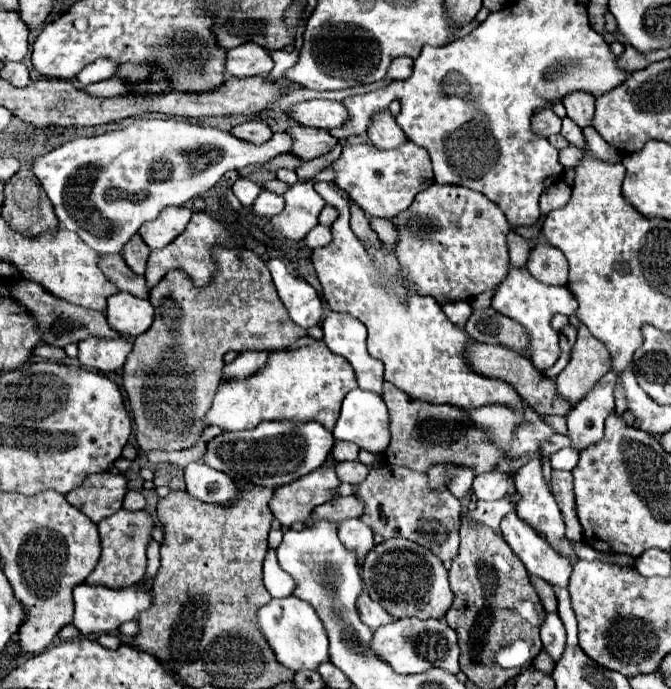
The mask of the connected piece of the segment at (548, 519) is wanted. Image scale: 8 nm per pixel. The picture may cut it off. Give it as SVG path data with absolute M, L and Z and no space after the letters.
M534 458L534 460L530 460L528 464L524 464L524 466L514 474L514 482L516 482L516 490L522 494L520 502L516 504L516 512L518 512L518 516L522 516L524 522L528 522L534 530L542 532L542 534L546 536L548 544L552 544L552 548L554 548L556 552L560 552L562 556L566 556L566 558L570 558L572 562L576 562L578 558L576 558L574 550L570 548L570 542L568 542L568 538L566 538L566 534L564 534L562 512L558 510L556 500L554 500L554 496L552 496L548 484L544 482L540 460Z

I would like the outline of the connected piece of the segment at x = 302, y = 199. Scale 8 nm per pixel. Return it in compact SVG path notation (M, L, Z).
M296 182L294 186L290 186L290 190L284 194L286 206L284 212L280 212L278 216L272 218L272 228L278 228L286 238L290 240L300 240L308 234L308 230L312 230L318 224L318 214L324 208L324 200L322 196L314 190L312 182Z

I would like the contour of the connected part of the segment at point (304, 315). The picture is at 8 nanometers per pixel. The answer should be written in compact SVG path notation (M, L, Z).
M268 260L266 264L272 272L278 296L292 321L302 328L318 326L324 314L318 292L304 278L292 276L280 260Z

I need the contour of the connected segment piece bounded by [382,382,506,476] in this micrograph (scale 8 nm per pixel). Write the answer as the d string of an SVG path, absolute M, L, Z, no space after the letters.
M384 382L382 400L386 402L390 412L390 432L392 432L392 442L386 452L388 464L406 466L416 472L426 472L432 464L454 462L460 466L468 466L478 476L496 470L496 466L502 460L506 460L504 450L496 448L490 442L488 432L476 426L472 420L468 420L468 434L466 434L466 410L462 408L450 404L426 404L412 400L406 392L398 390L390 382Z

